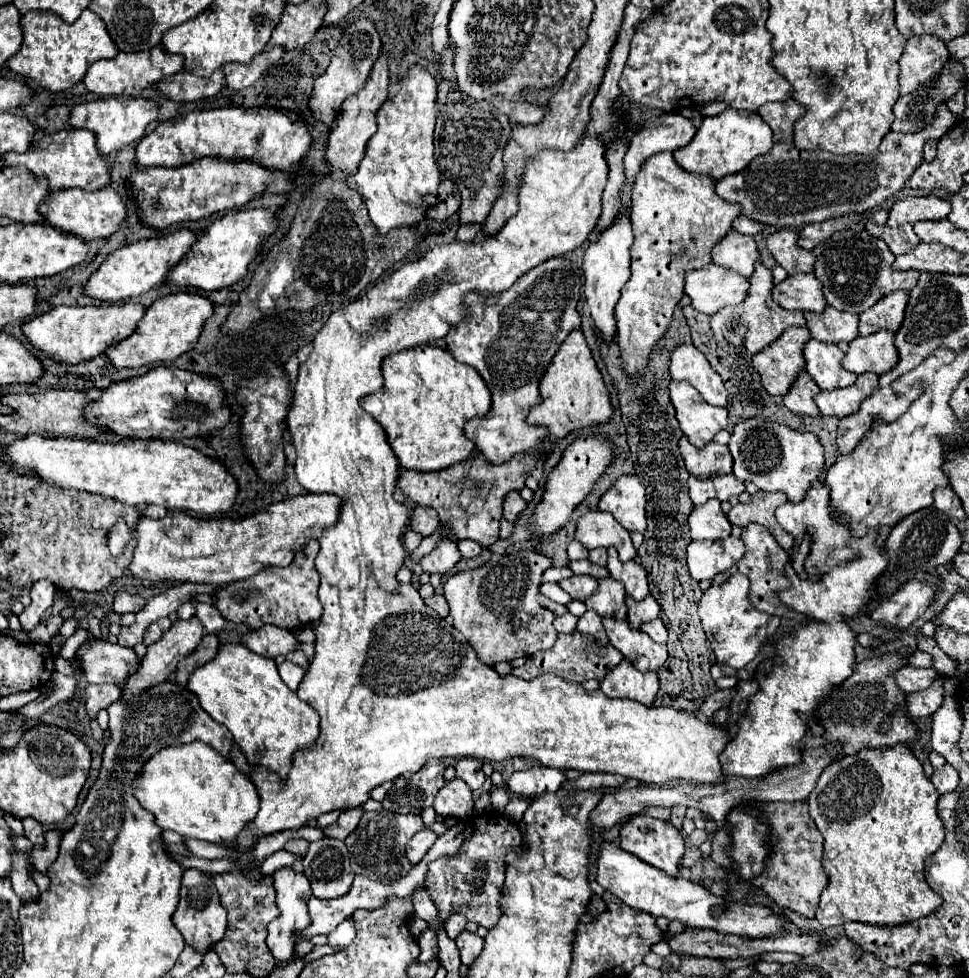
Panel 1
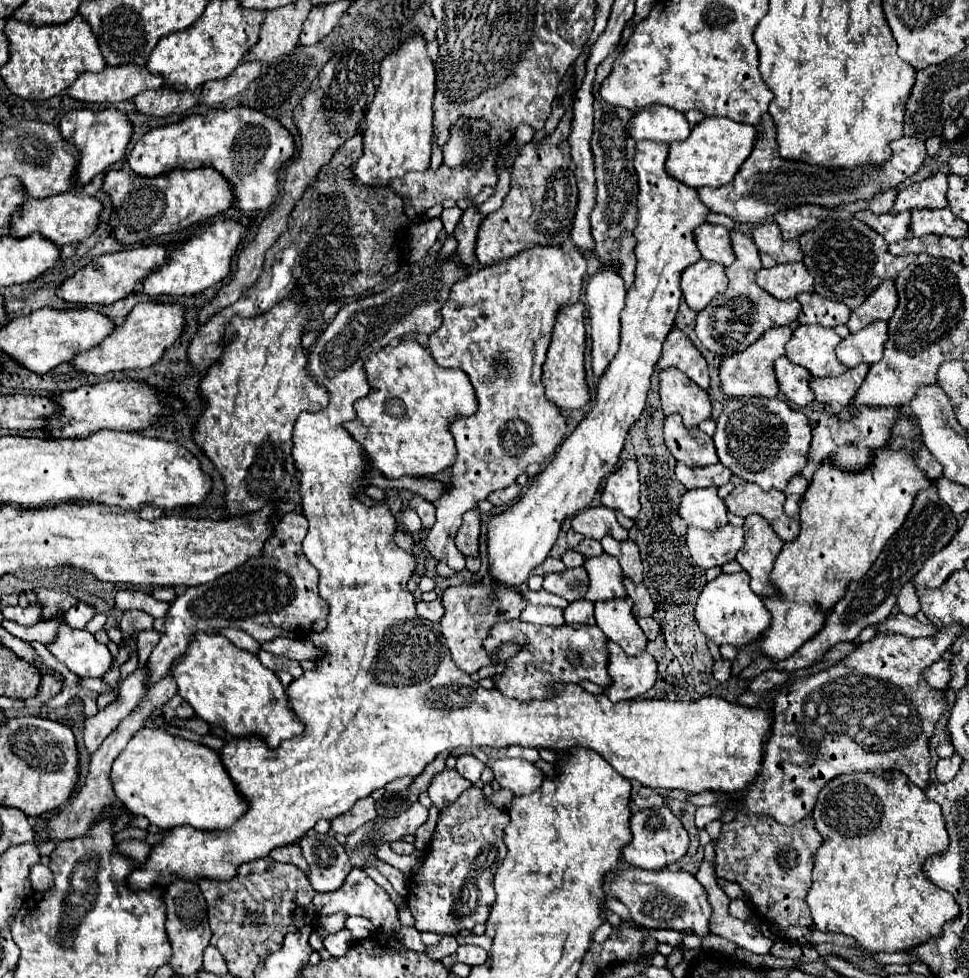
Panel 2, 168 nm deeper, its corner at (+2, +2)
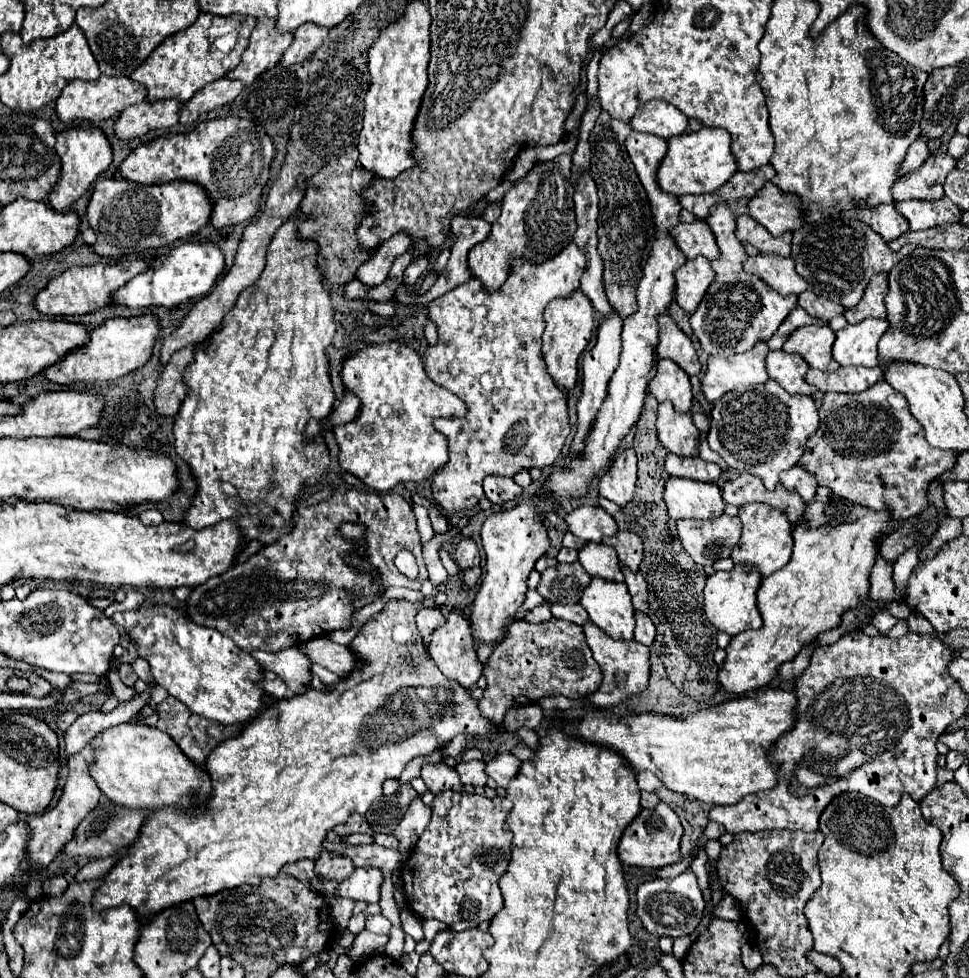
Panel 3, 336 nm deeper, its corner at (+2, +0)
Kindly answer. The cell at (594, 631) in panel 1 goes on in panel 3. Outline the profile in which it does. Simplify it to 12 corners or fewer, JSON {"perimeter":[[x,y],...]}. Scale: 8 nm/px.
{"perimeter":[[579,603],[553,605],[551,613],[577,625],[589,623],[589,615]]}

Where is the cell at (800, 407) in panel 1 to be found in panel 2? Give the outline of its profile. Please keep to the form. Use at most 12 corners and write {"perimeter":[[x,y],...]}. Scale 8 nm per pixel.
{"perimeter":[[777,359],[781,393],[799,407],[815,399],[805,367]]}

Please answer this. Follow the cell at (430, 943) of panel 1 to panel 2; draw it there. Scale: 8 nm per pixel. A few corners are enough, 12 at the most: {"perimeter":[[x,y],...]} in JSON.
{"perimeter":[[481,787],[439,811],[407,905],[417,931],[487,921],[507,811]]}

